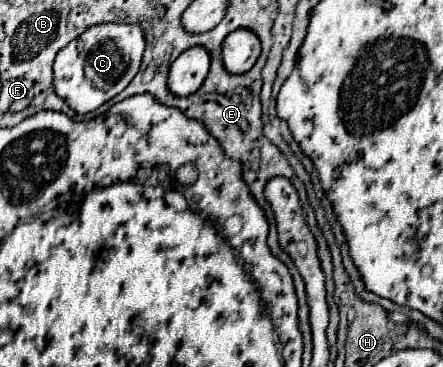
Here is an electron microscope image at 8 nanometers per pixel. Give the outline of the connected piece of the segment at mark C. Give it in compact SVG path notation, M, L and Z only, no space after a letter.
M101 23L89 27L85 33L63 47L53 65L53 87L55 93L75 111L89 113L121 93L135 73L139 71L145 49L145 35L139 25Z

